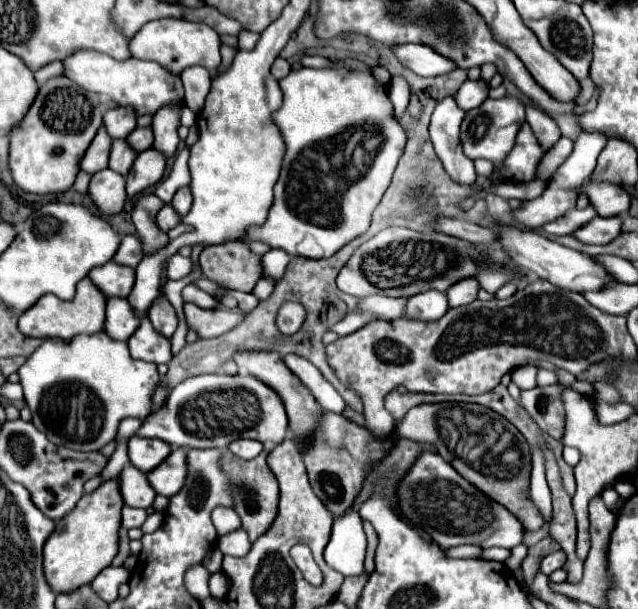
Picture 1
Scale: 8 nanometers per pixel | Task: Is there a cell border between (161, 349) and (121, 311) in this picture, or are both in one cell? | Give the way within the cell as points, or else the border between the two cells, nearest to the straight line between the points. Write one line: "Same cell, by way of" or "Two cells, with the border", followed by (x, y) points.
Two cells, with the border (127, 342), (129, 337), (141, 326), (141, 321), (147, 317)

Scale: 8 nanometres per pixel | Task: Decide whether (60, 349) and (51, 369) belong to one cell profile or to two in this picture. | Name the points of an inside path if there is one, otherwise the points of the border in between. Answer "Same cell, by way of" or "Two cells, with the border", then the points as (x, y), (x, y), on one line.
Same cell, by way of (57, 359)

